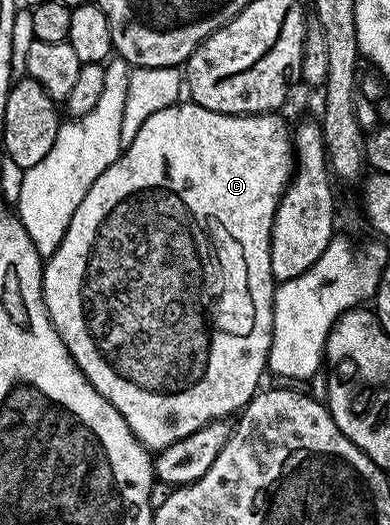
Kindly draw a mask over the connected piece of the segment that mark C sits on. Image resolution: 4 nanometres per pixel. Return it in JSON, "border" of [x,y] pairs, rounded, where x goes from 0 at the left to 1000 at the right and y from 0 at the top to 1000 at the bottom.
{"border":[[[462,192],[446,196],[441,204],[413,208],[413,215],[392,215],[392,223],[382,223],[382,230],[372,230],[372,238],[362,238],[362,246],[351,246],[351,261],[341,261],[341,269],[331,278],[315,282],[310,293],[290,307],[290,314],[279,314],[279,322],[269,322],[269,330],[259,330],[259,337],[249,337],[249,345],[238,345],[228,368],[218,368],[218,383],[208,383],[208,390],[197,390],[197,406],[187,406],[187,421],[177,421],[177,436],[167,444],[156,467],[118,495],[110,512],[110,571],[121,583],[131,615],[146,627],[146,634],[172,661],[174,672],[187,680],[187,688],[208,703],[215,718],[223,720],[223,728],[238,733],[238,741],[249,741],[249,749],[259,749],[259,756],[269,756],[282,764],[290,779],[300,779],[300,787],[310,787],[321,794],[336,823],[354,832],[369,851],[390,861],[405,863],[421,851],[464,840],[464,832],[485,832],[485,825],[515,817],[531,806],[572,802],[592,794],[582,790],[597,789],[595,792],[600,792],[605,785],[631,775],[646,752],[667,743],[664,720],[679,714],[685,674],[695,663],[705,549],[710,545],[710,535],[695,518],[695,430],[705,419],[705,400],[715,389],[715,373],[726,370],[736,350],[746,347],[759,314],[751,250],[744,240],[736,244],[736,234],[721,221],[723,217],[715,215],[569,219],[546,208],[526,208],[515,200],[487,192]]]}

